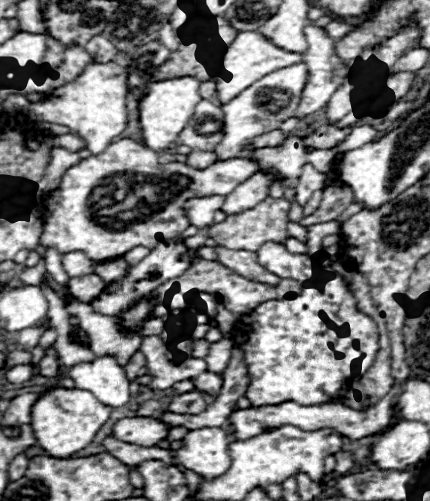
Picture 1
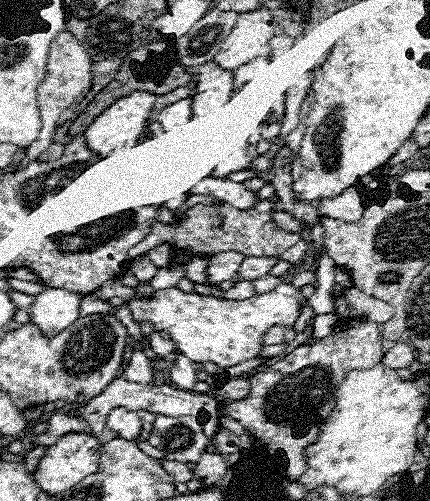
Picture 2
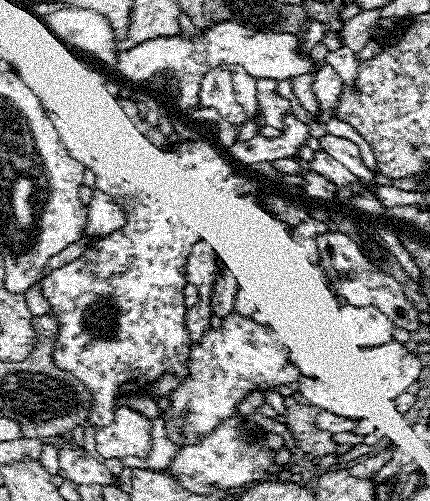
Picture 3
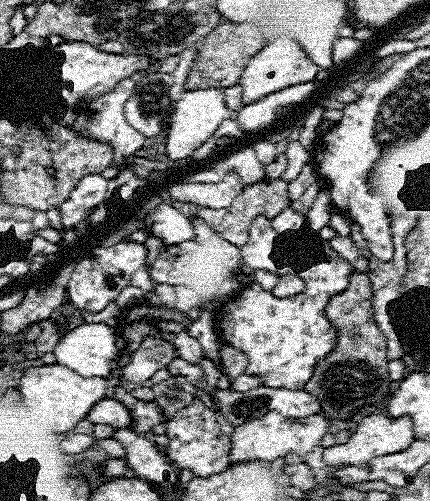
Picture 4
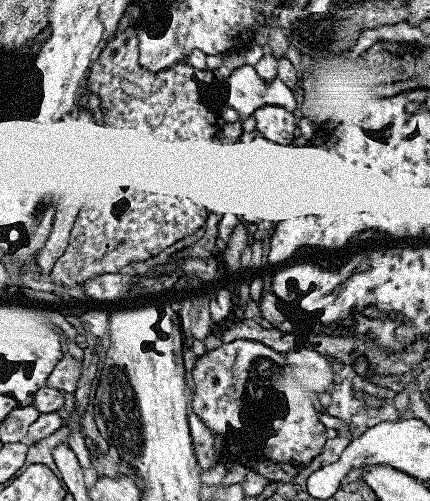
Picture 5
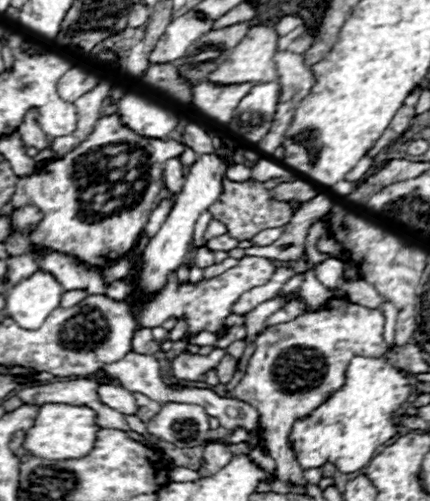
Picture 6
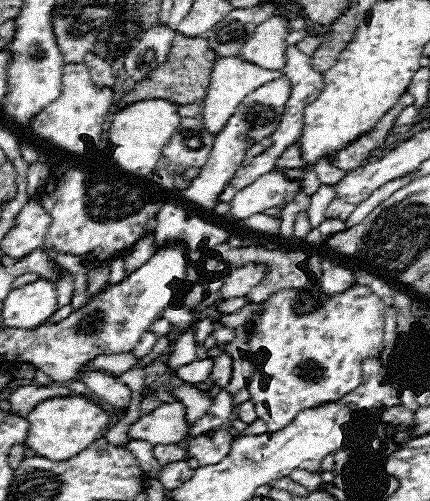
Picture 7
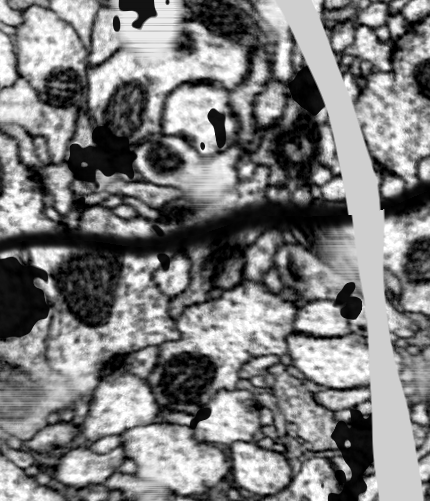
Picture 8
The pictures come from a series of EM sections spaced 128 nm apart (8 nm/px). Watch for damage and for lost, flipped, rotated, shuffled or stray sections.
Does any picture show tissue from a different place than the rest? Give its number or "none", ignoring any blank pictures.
5

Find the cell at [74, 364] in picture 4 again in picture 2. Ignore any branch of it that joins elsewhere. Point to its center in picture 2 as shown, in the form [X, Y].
[127, 426]

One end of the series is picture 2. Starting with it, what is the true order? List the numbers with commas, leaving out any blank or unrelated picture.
2, 6, 7, 1, 4, 3, 8

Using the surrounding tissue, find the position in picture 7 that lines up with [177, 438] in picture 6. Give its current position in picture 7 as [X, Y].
[172, 439]

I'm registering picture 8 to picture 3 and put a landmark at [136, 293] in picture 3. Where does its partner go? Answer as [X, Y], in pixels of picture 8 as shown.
[119, 277]

